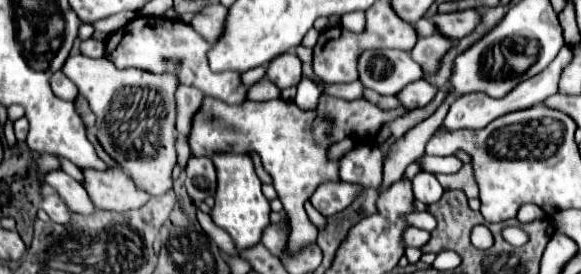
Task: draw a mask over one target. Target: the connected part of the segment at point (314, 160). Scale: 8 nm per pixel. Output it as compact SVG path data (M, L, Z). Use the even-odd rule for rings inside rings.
M204 95L200 109L192 117L188 145L194 157L212 157L216 153L232 153L232 155L252 155L256 153L262 161L262 167L274 179L274 187L278 189L278 197L284 205L284 211L290 217L292 233L286 245L286 253L292 257L302 249L316 243L318 229L310 223L304 211L304 203L316 191L316 187L324 181L338 179L338 161L328 161L326 151L332 143L342 141L344 137L352 137L352 133L368 133L372 141L378 129L386 123L402 115L406 109L396 109L396 113L384 113L376 105L366 99L344 101L330 95L320 97L320 105L314 111L302 111L294 103L284 99L274 101L248 101L244 105L228 105L214 97Z

